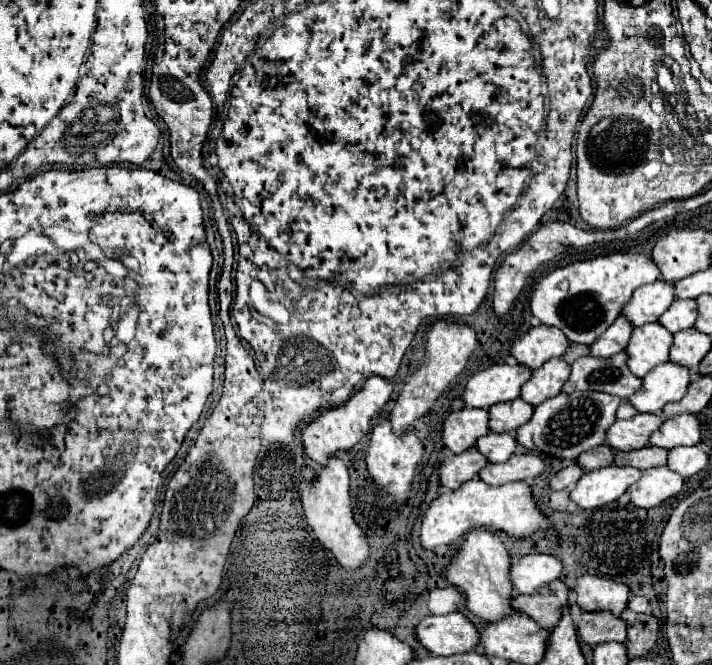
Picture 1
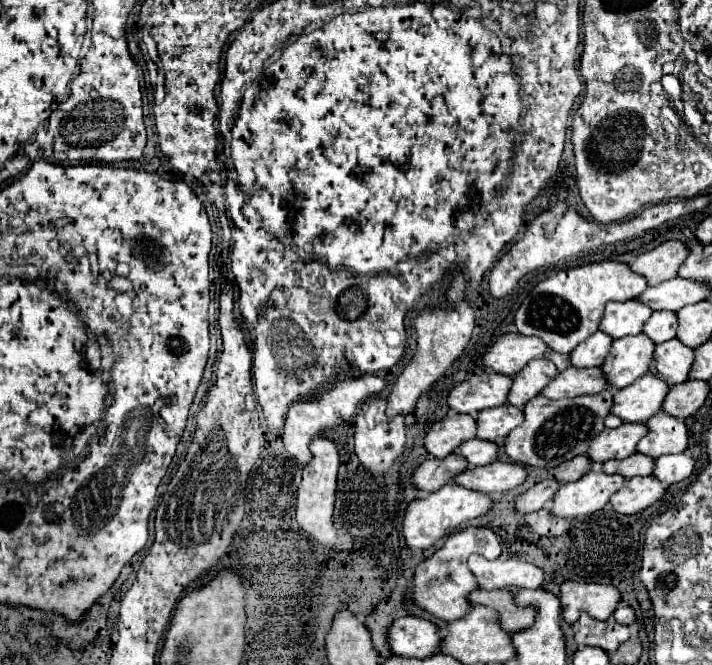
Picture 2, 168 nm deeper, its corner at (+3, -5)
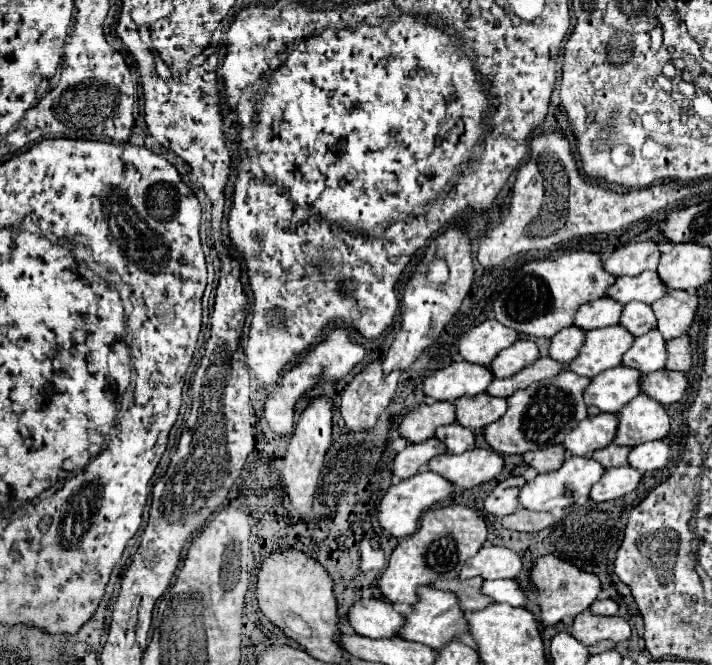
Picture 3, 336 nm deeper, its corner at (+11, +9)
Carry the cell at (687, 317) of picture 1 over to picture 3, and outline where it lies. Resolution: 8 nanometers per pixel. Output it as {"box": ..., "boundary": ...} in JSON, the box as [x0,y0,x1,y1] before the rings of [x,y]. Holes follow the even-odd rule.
{"box":[620,302,656,336],"boundary":[[[632,302],[632,304],[624,306],[620,324],[624,328],[628,328],[634,336],[644,336],[646,332],[656,328],[656,318],[654,318],[654,312],[648,304]]]}

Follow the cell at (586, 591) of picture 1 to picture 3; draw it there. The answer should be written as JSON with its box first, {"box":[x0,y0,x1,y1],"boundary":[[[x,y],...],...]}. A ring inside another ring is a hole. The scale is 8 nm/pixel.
{"box":[530,556,602,624],"boundary":[[[554,556],[538,558],[530,572],[530,578],[532,578],[532,584],[538,588],[538,606],[542,610],[544,624],[556,624],[564,616],[576,616],[588,610],[602,590],[602,584],[596,574],[578,570],[574,564],[554,558]]]}

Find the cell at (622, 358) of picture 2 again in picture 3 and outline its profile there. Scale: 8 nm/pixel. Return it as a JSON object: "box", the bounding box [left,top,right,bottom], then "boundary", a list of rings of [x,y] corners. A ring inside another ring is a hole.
{"box":[570,324,634,378],"boundary":[[[622,324],[586,332],[586,342],[580,354],[570,362],[570,370],[594,378],[600,372],[616,368],[622,364],[622,356],[634,344],[634,336],[624,330]]]}

